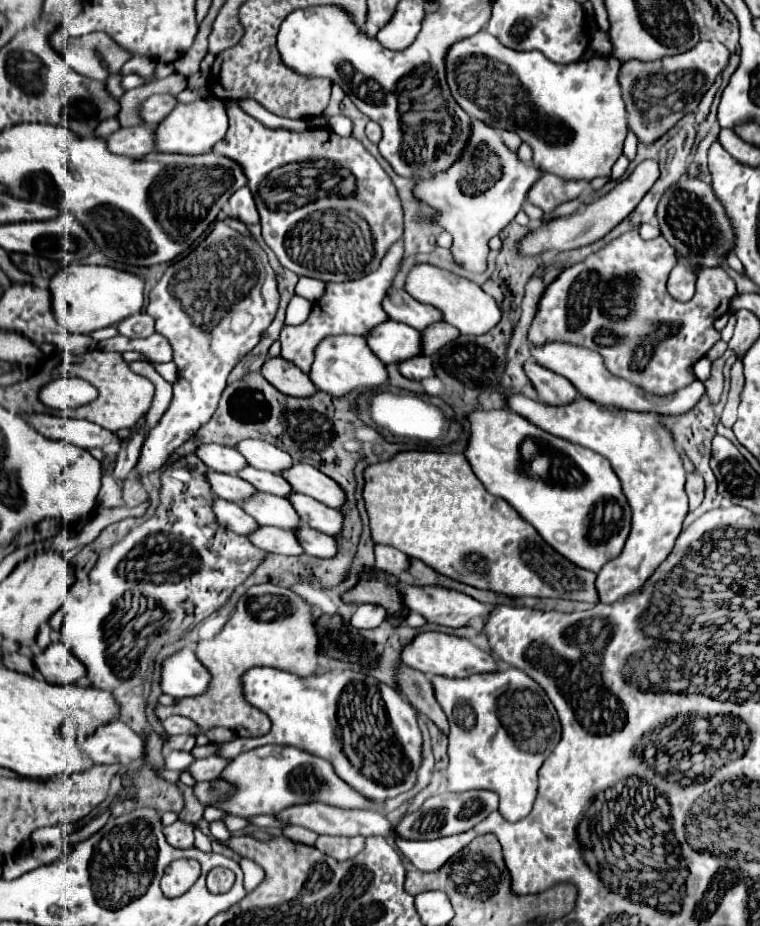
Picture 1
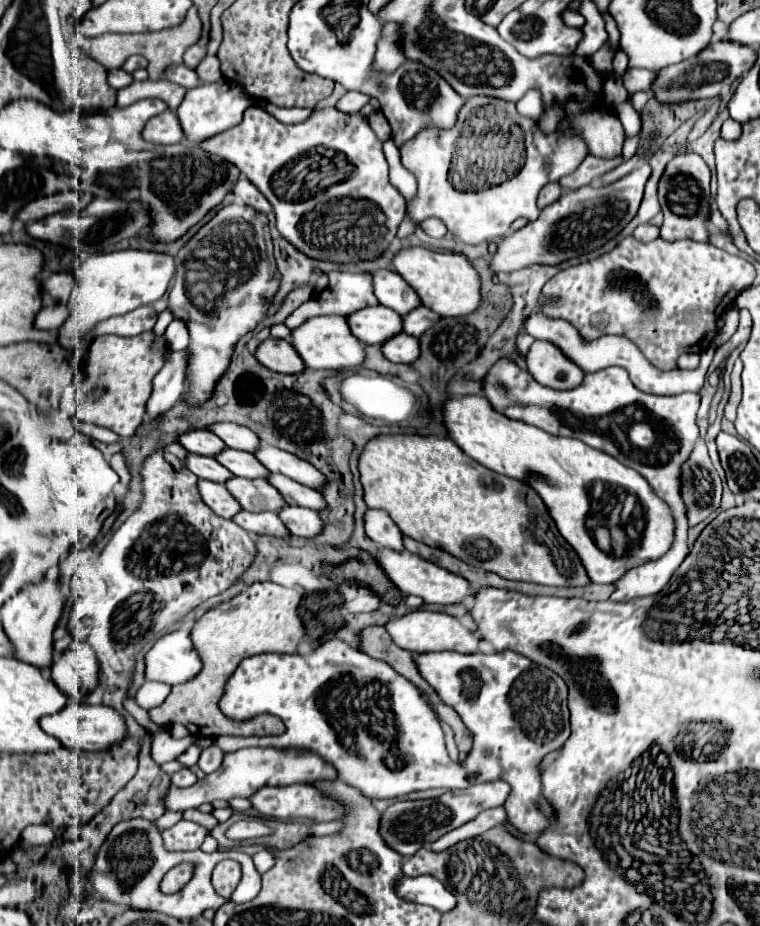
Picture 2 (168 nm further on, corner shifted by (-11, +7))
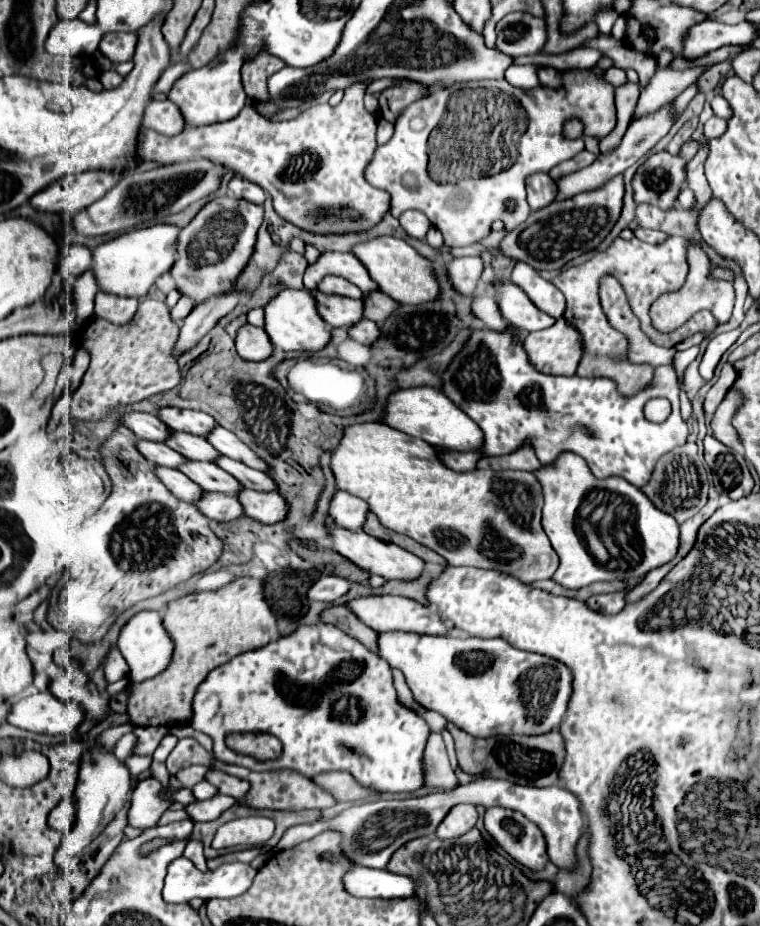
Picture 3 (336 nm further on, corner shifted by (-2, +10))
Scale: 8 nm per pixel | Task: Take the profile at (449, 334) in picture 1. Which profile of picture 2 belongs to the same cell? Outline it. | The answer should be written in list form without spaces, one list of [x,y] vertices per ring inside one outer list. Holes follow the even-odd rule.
[[[415,307],[415,311],[409,311],[409,315],[403,315],[403,331],[413,337],[419,337],[437,319],[439,317],[433,311],[429,311],[427,307]]]

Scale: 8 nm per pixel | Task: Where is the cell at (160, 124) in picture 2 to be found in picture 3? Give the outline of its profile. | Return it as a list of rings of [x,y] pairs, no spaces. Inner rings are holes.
[[[152,100],[144,110],[142,126],[162,136],[176,136],[184,130],[184,118],[170,100]]]

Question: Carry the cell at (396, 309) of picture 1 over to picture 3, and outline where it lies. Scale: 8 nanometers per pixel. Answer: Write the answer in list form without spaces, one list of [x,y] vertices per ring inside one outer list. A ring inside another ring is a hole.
[[[324,252],[316,264],[306,268],[304,274],[304,288],[308,292],[314,292],[318,282],[326,276],[326,274],[334,274],[334,276],[342,276],[346,280],[350,280],[352,284],[356,284],[364,296],[370,296],[372,292],[376,292],[376,284],[372,284],[370,274],[364,270],[364,264],[352,256],[352,254],[344,254],[344,252]]]

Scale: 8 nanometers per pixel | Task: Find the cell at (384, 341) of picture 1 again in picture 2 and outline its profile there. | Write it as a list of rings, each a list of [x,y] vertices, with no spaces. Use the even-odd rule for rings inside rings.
[[[365,307],[347,317],[349,329],[357,339],[369,345],[381,345],[389,337],[401,331],[401,315],[391,311],[389,307]]]

